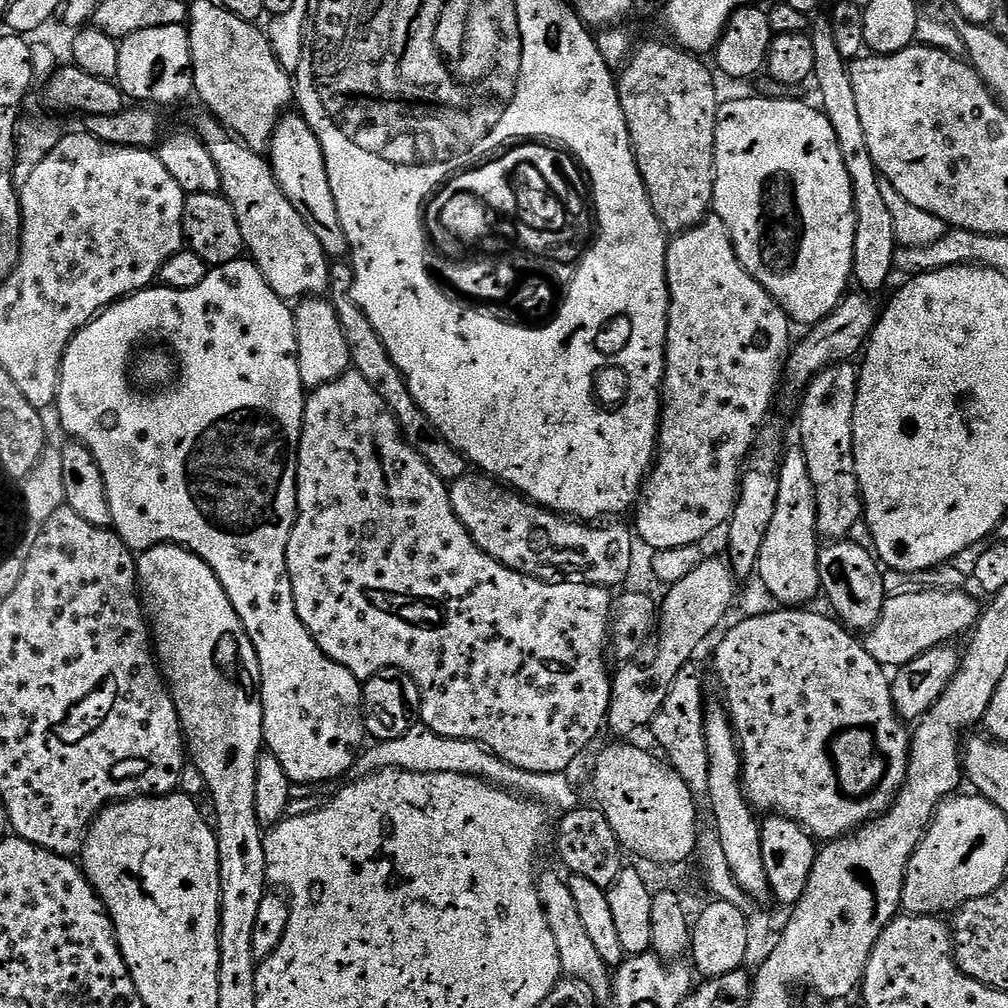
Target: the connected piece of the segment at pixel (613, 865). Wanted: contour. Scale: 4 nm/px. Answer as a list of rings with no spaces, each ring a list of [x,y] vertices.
[[[577,806],[572,811],[565,811],[559,818],[560,825],[556,828],[556,848],[560,851],[560,860],[569,869],[571,875],[581,876],[589,882],[594,882],[594,886],[605,890],[612,887],[612,883],[618,878],[618,874],[624,871],[626,867],[626,853],[620,847],[618,838],[614,834],[614,830],[610,830],[610,822],[606,822],[606,814],[602,814],[599,807],[584,808]]]

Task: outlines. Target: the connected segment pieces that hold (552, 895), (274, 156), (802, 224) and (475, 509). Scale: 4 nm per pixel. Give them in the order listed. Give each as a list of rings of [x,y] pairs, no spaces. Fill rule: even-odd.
[[[541,871],[536,878],[536,889],[542,902],[542,910],[546,914],[546,922],[550,926],[550,934],[554,934],[554,943],[558,945],[561,973],[589,988],[593,1001],[611,1001],[613,973],[610,971],[610,965],[602,962],[598,949],[587,934],[578,906],[574,902],[574,894],[570,894],[567,879],[563,875],[560,877],[556,872]]]
[[[285,114],[280,117],[266,156],[272,165],[272,173],[278,186],[282,186],[282,194],[290,198],[290,206],[294,206],[294,210],[302,214],[306,226],[314,230],[314,238],[322,242],[324,251],[332,258],[347,257],[349,250],[346,230],[342,230],[342,222],[338,218],[338,206],[334,206],[334,190],[330,190],[330,178],[326,174],[326,158],[322,154],[322,146],[314,130],[310,130],[303,116]]]
[[[755,94],[745,101],[730,102],[729,105],[719,106],[716,114],[716,146],[714,149],[715,189],[712,191],[712,208],[732,239],[736,248],[738,262],[762,287],[772,295],[782,306],[793,325],[811,326],[827,316],[840,305],[849,286],[853,283],[852,267],[854,266],[854,238],[855,238],[855,200],[852,193],[850,175],[846,165],[842,162],[841,151],[835,140],[834,128],[818,109],[811,109],[804,104],[803,99],[770,100],[761,94]]]
[[[469,474],[453,480],[448,493],[454,506],[454,514],[458,514],[458,522],[466,526],[470,538],[474,538],[476,545],[487,556],[502,562],[502,566],[510,570],[544,580],[547,584],[596,584],[609,590],[616,590],[632,572],[634,532],[629,525],[627,528],[624,524],[616,524],[620,522],[608,522],[603,526],[593,526],[588,522],[559,516],[548,508],[532,503],[527,496],[520,495],[487,474]]]

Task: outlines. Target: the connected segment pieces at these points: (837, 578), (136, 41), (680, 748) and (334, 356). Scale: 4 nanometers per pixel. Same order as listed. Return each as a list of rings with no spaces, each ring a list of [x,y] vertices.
[[[845,538],[825,543],[818,558],[818,574],[823,595],[828,595],[828,600],[832,603],[831,611],[835,619],[853,633],[864,634],[874,627],[882,614],[886,589],[884,572],[877,557],[867,547],[864,549],[854,541],[855,539]]]
[[[184,24],[138,30],[138,34],[130,34],[119,41],[119,46],[115,83],[129,101],[143,102],[148,106],[180,104],[188,95],[193,95],[192,51]]]
[[[693,662],[678,670],[678,678],[674,678],[674,686],[670,686],[670,694],[666,694],[666,702],[662,702],[662,710],[658,710],[658,714],[652,719],[650,733],[652,732],[653,738],[660,743],[659,751],[666,757],[672,769],[686,782],[693,797],[704,798],[707,797],[710,782],[710,754],[706,750],[704,733],[706,707],[704,680],[700,677],[698,664]]]
[[[305,298],[295,305],[294,330],[298,342],[298,374],[302,374],[305,389],[315,390],[342,378],[352,368],[350,346],[346,342],[346,334],[342,334],[342,322],[336,313],[336,307],[328,298]]]

